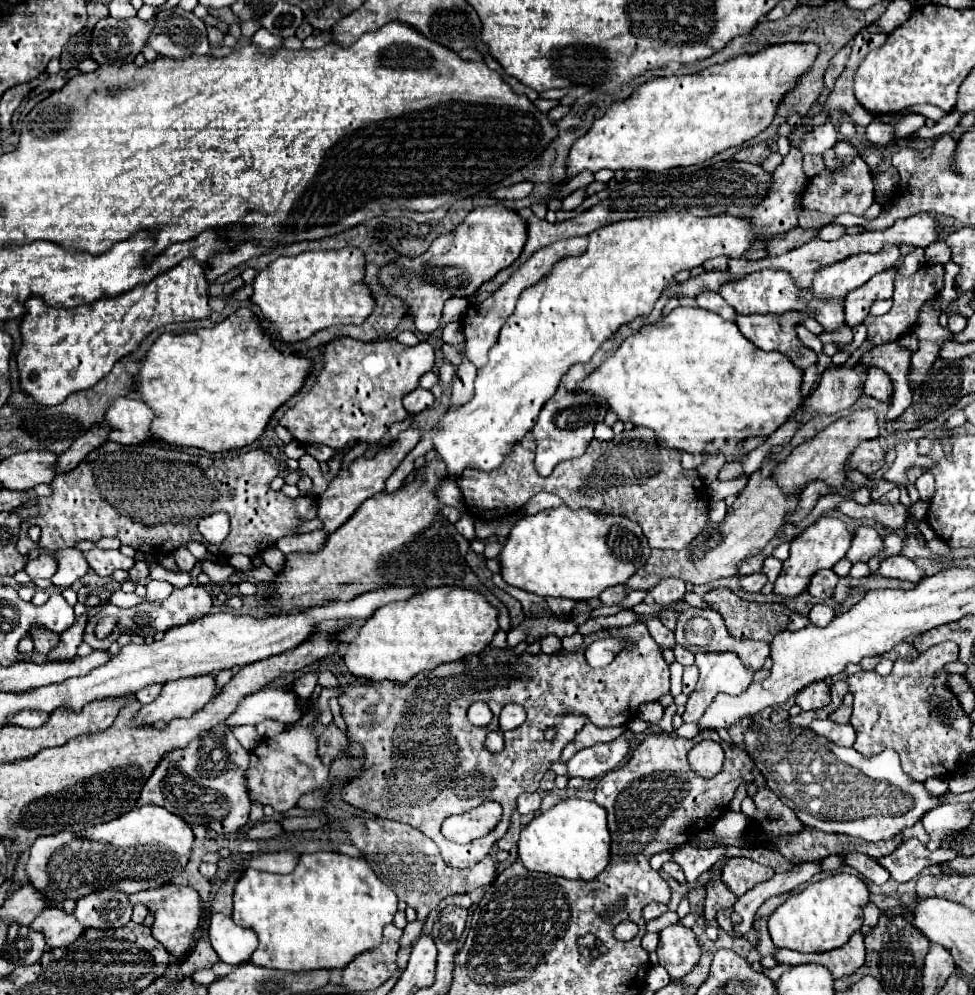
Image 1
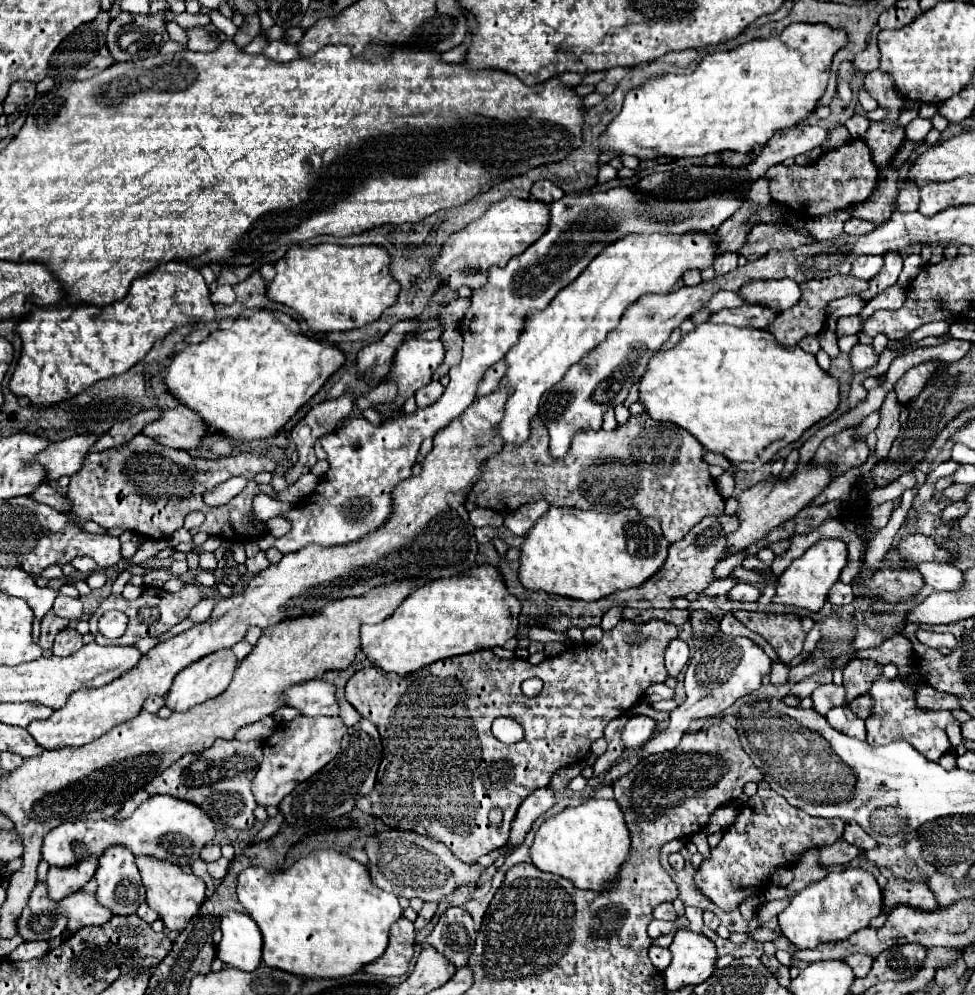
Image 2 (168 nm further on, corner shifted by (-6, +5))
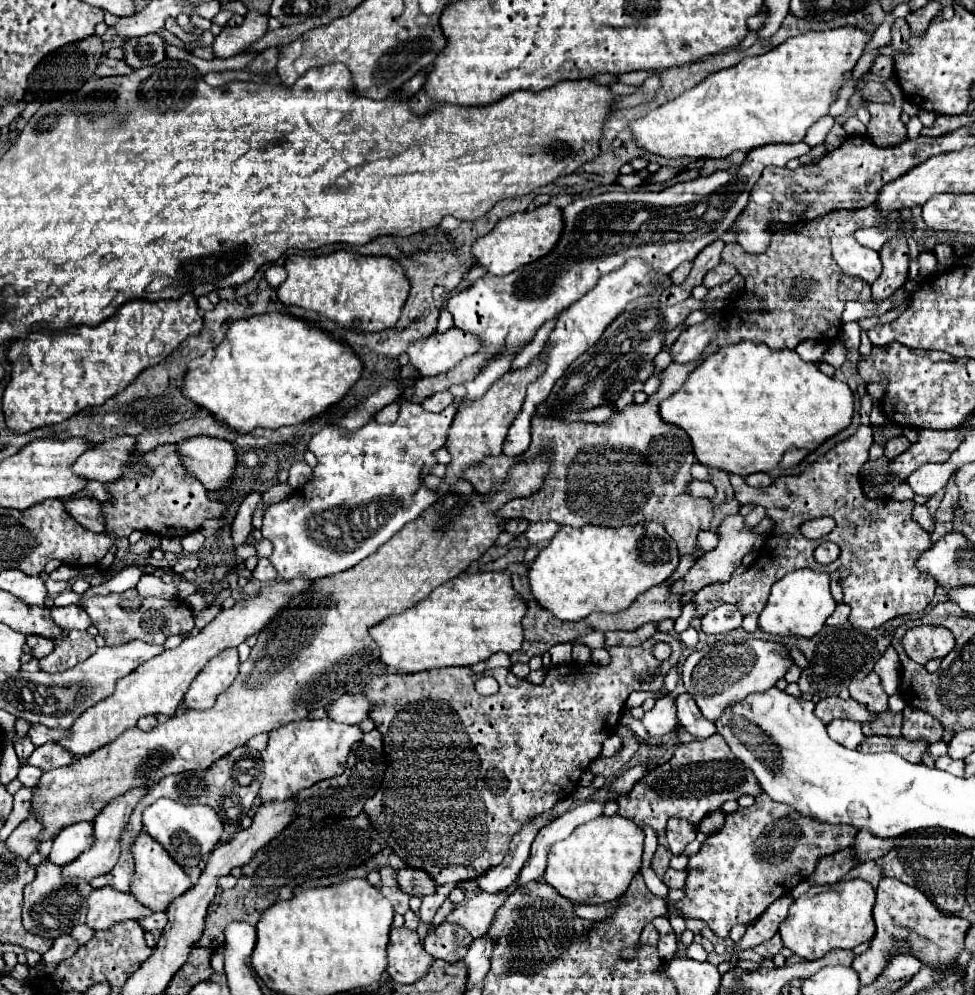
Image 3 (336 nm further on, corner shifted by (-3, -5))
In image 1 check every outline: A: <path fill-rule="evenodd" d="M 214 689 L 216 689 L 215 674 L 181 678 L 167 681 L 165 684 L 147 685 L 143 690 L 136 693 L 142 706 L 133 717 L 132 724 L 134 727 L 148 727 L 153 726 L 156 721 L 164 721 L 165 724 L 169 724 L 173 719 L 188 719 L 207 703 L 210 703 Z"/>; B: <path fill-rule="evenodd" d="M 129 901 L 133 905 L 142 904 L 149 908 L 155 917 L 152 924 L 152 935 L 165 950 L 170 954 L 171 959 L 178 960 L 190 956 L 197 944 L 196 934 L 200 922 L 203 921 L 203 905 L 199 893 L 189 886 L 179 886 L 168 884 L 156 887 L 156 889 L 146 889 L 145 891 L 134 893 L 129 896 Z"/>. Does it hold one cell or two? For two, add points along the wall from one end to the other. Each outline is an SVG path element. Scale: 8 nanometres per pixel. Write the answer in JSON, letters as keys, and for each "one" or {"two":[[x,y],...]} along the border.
{"A":{"two":[[163,684],[159,694],[151,701],[142,705]]},"B":"one"}

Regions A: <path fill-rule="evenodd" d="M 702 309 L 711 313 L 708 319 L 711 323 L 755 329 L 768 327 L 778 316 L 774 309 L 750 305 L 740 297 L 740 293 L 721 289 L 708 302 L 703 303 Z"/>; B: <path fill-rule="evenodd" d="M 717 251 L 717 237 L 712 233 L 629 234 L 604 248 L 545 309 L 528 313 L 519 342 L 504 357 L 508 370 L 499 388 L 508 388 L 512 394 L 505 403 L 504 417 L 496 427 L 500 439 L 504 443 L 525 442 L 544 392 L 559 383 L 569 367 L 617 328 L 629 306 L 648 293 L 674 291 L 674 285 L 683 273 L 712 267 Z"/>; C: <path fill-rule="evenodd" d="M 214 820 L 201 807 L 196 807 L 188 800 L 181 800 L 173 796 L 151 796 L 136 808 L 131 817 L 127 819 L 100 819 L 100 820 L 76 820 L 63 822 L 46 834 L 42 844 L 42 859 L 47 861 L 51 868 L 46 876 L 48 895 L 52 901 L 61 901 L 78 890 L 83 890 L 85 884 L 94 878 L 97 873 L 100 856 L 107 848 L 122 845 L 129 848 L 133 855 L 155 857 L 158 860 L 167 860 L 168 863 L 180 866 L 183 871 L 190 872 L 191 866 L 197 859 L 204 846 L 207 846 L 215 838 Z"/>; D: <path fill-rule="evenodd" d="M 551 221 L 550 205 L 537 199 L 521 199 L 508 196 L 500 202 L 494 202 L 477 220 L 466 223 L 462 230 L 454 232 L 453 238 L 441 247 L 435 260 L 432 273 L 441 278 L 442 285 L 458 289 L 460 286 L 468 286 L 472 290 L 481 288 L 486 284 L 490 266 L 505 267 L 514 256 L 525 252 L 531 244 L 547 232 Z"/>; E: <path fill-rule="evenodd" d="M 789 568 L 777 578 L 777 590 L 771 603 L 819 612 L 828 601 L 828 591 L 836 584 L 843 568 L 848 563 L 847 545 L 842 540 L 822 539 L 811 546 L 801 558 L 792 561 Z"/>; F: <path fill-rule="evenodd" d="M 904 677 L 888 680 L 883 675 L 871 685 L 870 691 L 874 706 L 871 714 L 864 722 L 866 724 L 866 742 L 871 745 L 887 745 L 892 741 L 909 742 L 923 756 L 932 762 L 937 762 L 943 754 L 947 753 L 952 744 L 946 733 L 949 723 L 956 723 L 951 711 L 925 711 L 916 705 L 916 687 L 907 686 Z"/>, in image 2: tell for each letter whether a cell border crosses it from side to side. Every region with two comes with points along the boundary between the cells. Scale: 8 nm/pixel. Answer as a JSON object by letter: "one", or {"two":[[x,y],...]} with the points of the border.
{"A":{"two":[[746,303],[734,308],[721,309],[712,315]]},"B":"one","C":{"two":[[99,857],[97,855],[89,855],[70,866],[51,867]]},"D":"one","E":"one","F":"one"}

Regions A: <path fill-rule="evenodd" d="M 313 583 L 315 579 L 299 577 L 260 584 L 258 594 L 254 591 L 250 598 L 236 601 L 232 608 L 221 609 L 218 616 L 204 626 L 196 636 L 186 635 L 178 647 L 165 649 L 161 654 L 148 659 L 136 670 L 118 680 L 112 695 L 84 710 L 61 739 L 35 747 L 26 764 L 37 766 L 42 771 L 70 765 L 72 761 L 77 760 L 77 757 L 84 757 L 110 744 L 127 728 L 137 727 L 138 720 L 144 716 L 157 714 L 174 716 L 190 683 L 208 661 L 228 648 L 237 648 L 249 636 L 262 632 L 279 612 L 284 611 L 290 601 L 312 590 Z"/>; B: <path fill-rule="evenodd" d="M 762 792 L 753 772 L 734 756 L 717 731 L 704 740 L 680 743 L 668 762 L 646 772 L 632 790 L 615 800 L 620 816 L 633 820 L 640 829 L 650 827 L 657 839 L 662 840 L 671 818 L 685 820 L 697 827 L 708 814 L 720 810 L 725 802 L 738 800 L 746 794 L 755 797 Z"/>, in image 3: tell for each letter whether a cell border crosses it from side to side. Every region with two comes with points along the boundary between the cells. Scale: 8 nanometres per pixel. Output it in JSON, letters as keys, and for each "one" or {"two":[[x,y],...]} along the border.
{"A":{"two":[[56,740],[67,752],[77,756]]},"B":"one"}

